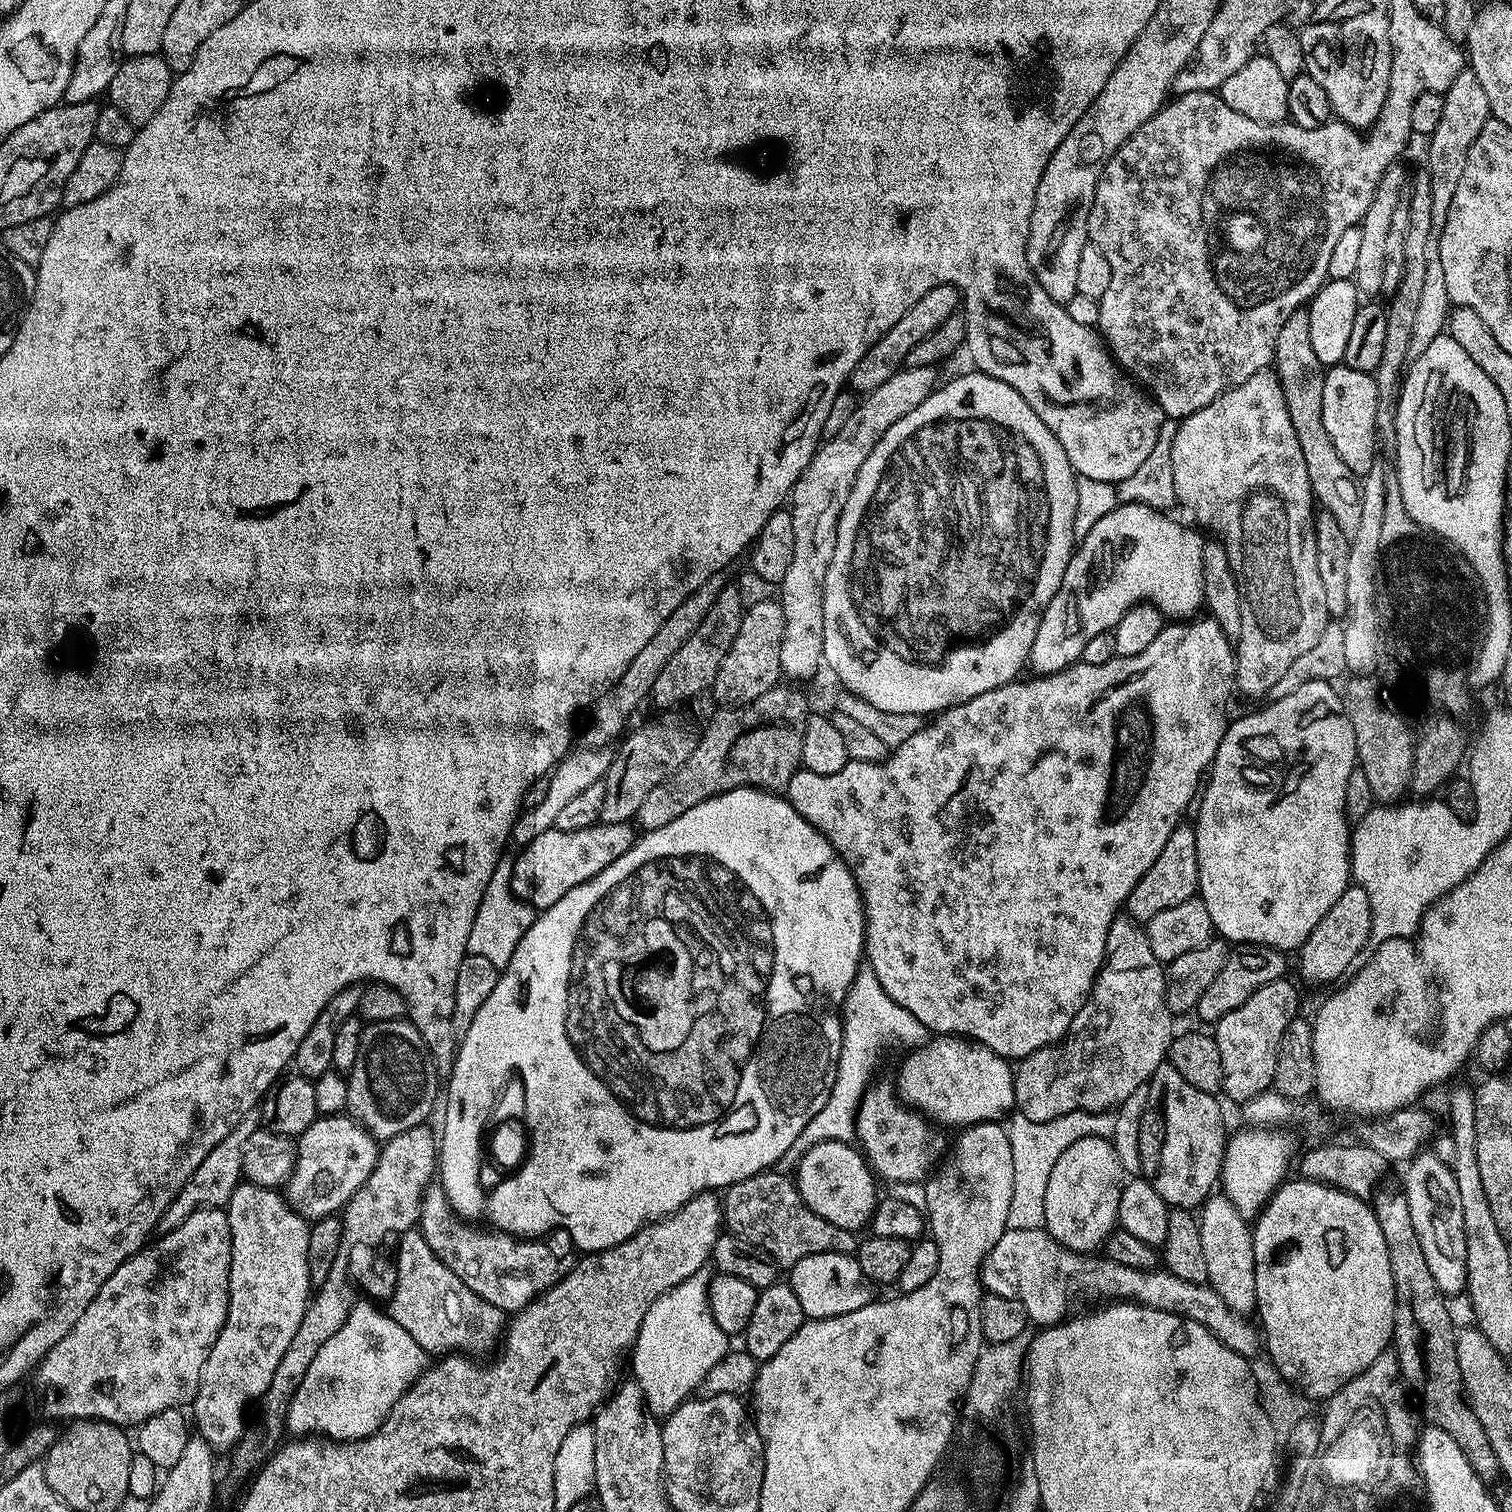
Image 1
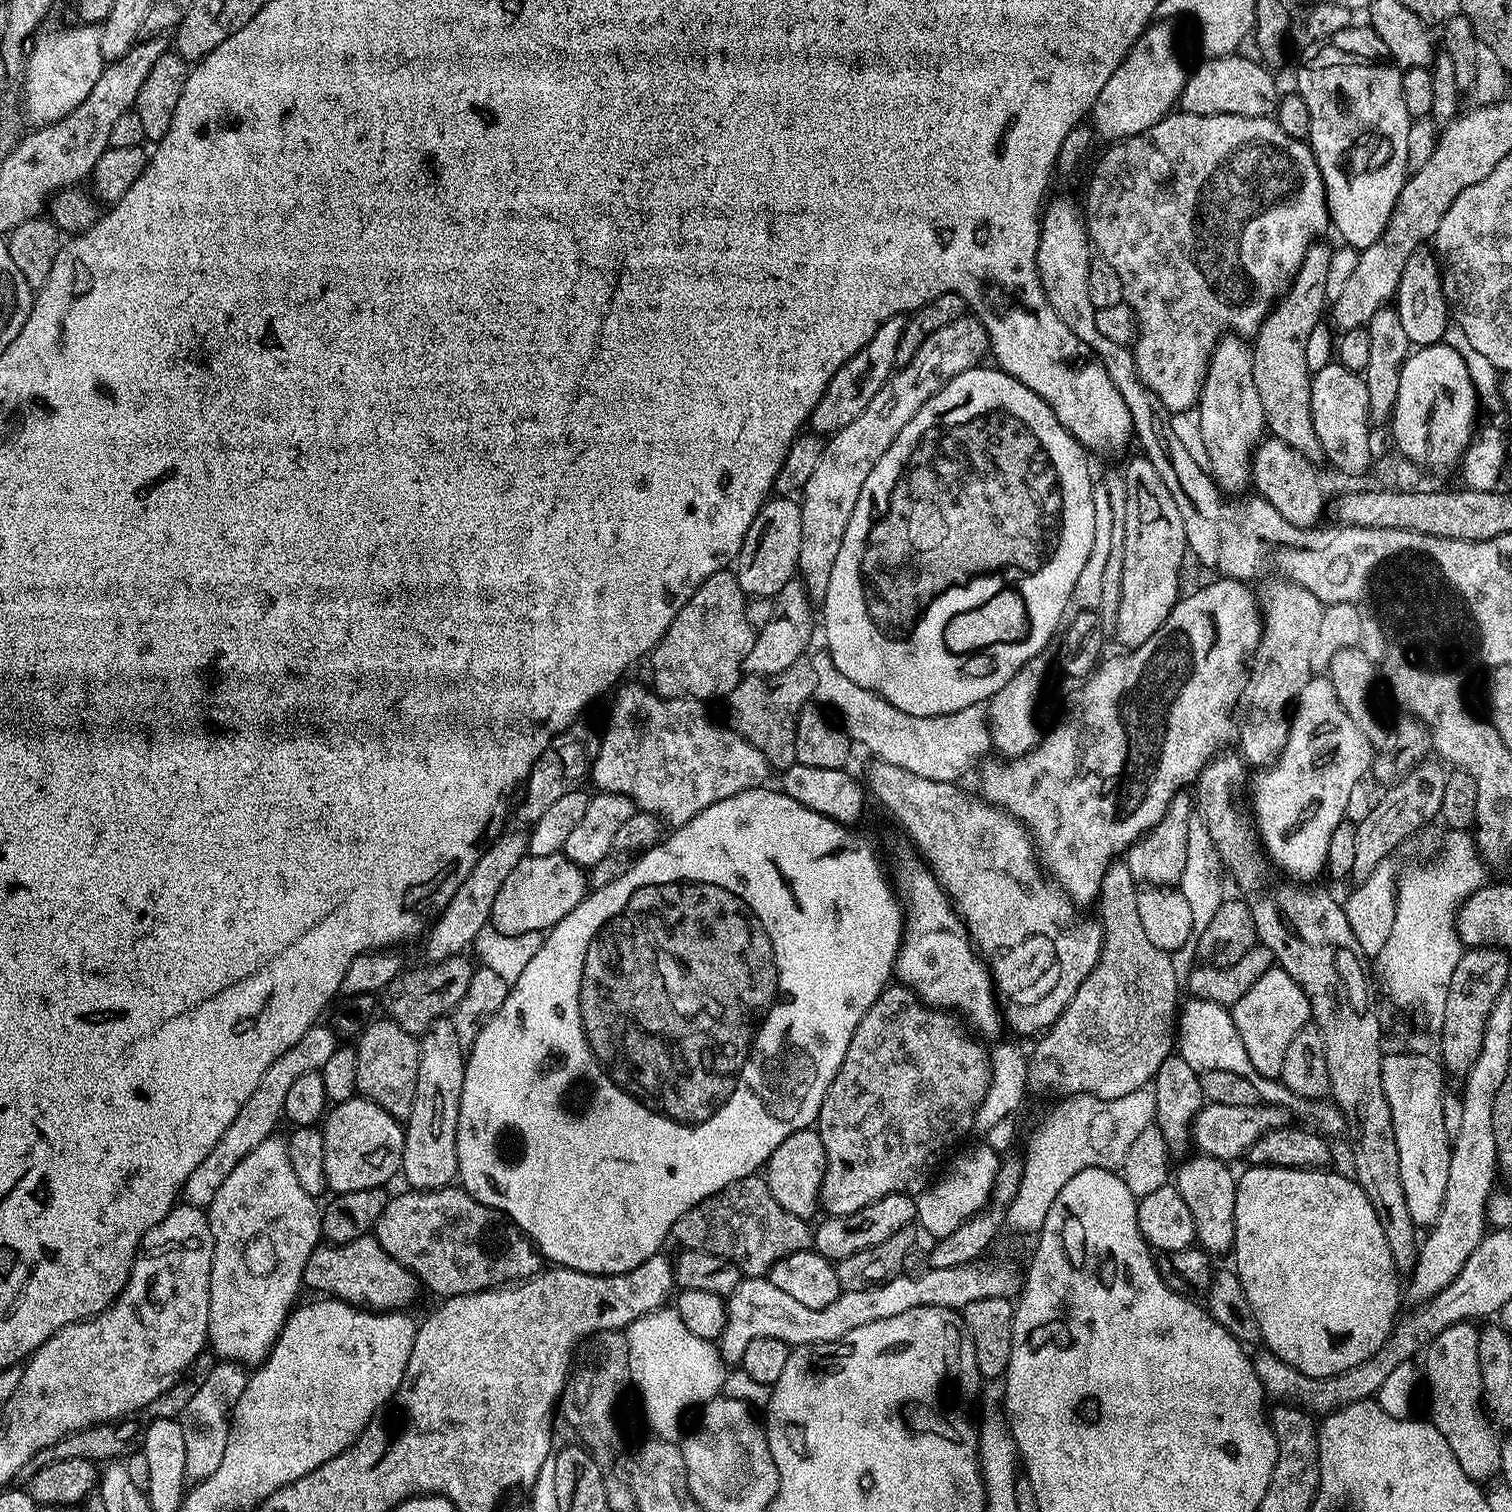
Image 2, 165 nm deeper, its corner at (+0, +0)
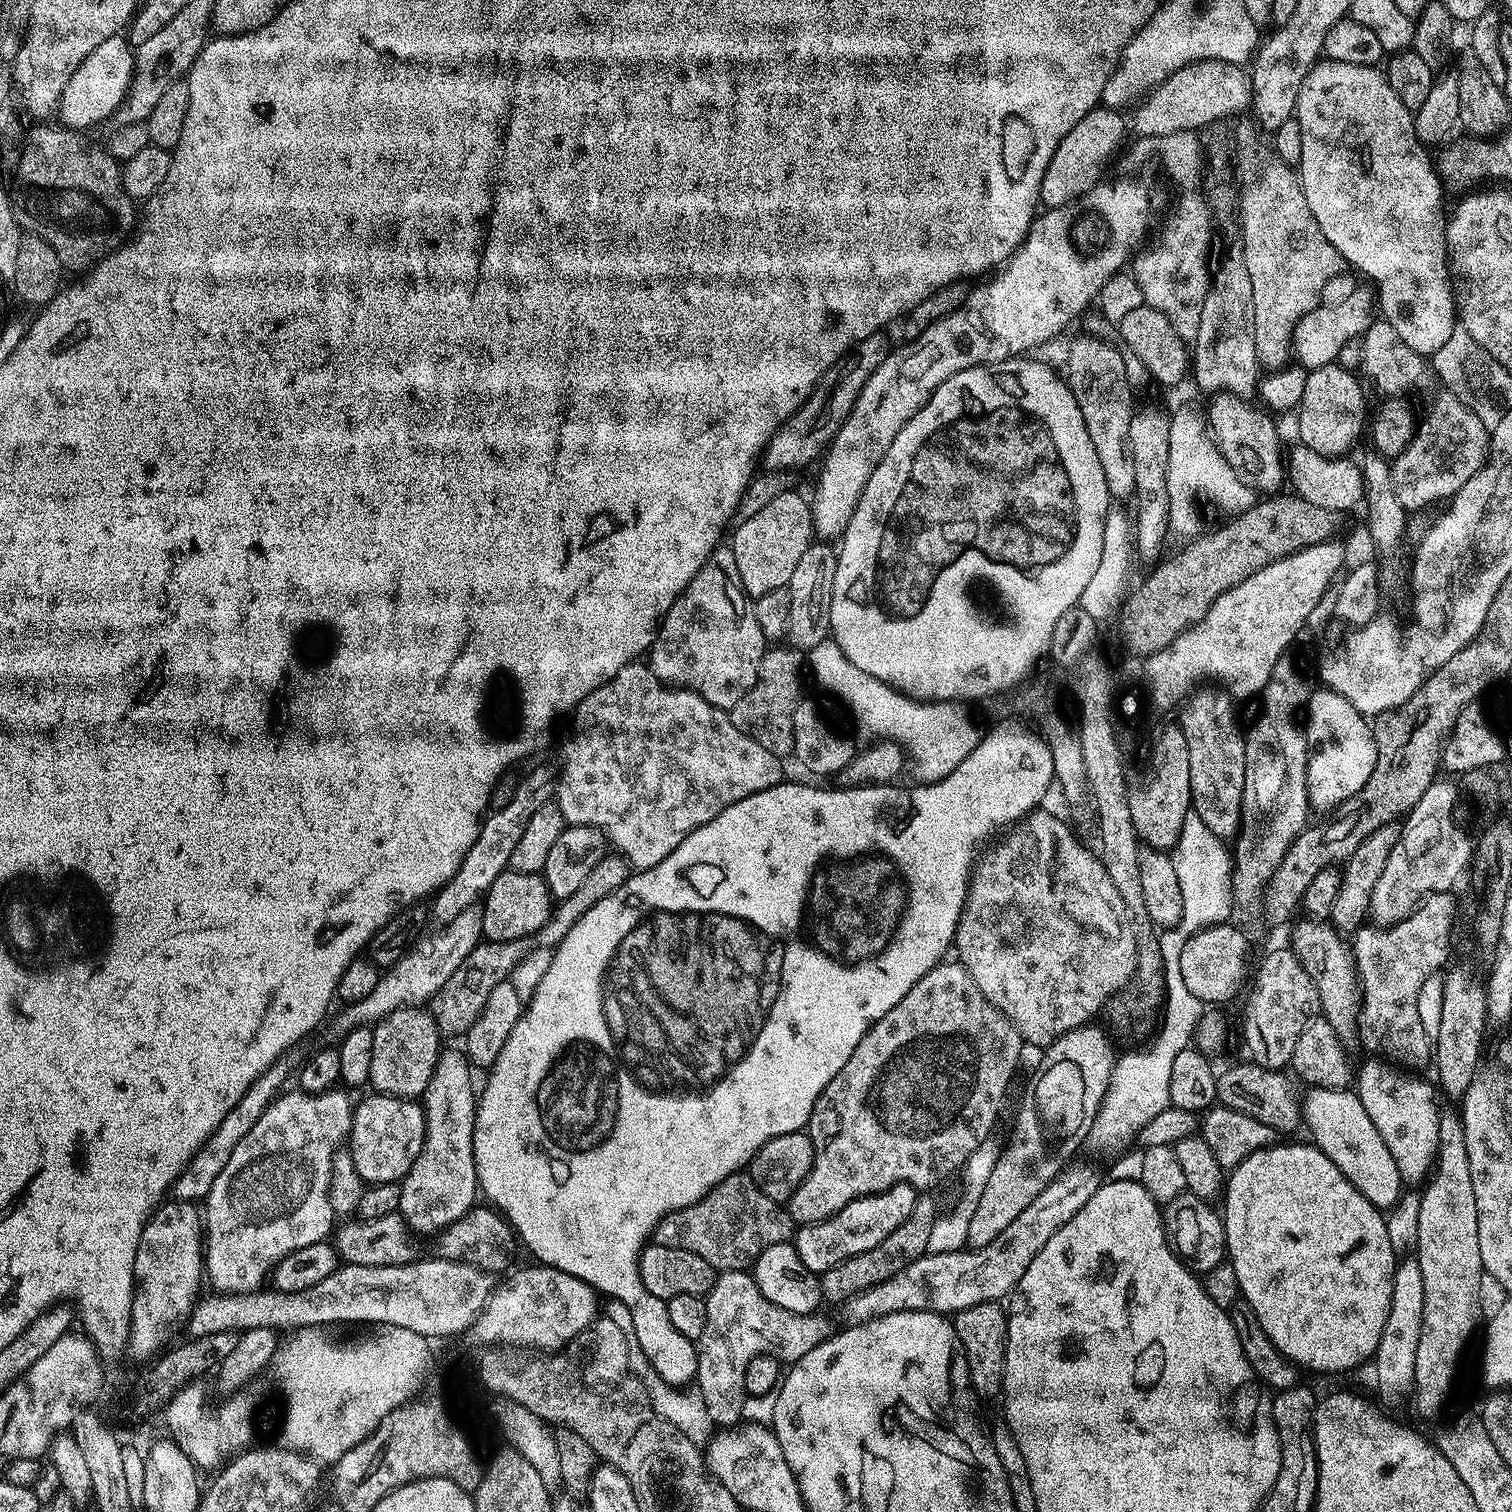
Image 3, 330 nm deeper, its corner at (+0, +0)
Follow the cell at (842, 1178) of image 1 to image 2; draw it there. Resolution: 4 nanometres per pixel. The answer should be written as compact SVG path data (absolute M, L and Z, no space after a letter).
M815 1127L803 1128L790 1134L790 1138L786 1138L786 1142L782 1142L782 1146L778 1146L778 1150L774 1150L774 1154L770 1154L766 1165L768 1189L770 1194L774 1194L778 1206L790 1210L790 1214L794 1214L798 1218L811 1221L812 1215L818 1212L820 1187L825 1170L826 1150L822 1146L819 1132Z

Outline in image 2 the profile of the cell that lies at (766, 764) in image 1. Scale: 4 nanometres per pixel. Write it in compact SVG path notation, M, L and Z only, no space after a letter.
M786 666L786 670L769 676L745 675L726 697L727 723L768 759L772 770L783 770L796 763L796 723L805 704L796 696L792 684L796 684L796 676L792 676L792 666Z

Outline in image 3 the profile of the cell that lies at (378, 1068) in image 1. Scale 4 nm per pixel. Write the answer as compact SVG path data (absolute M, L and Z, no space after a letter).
M423 1007L399 1008L372 1028L374 1058L370 1061L370 1084L377 1093L405 1098L423 1097L442 1051L442 1037L435 1015Z

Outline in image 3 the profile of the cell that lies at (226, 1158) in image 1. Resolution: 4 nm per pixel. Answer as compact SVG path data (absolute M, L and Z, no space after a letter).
M473 906L464 910L440 931L442 932L432 940L432 948L413 947L381 975L378 986L374 986L374 990L365 1000L349 1003L336 1018L337 1033L349 1032L351 1028L375 1026L399 1008L427 1005L427 1000L429 1003L440 993L442 986L450 982L454 970L463 968L470 950L474 950L481 943L484 935L481 909Z

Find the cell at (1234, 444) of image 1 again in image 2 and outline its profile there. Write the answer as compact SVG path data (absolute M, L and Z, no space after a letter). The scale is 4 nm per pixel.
M1276 578L1262 592L1262 631L1260 645L1252 658L1248 681L1242 690L1234 713L1234 728L1238 733L1239 751L1249 765L1268 766L1275 761L1288 741L1288 725L1290 723L1290 705L1299 697L1306 682L1312 679L1314 669L1312 659L1318 646L1318 630L1324 625L1325 605L1300 584L1294 584L1287 578Z

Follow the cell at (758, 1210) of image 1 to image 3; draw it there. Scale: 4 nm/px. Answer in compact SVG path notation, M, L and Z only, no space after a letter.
M741 1170L718 1182L718 1186L710 1189L698 1202L666 1214L652 1229L650 1240L658 1246L670 1246L674 1250L690 1250L690 1254L698 1254L698 1258L710 1262L710 1266L720 1272L743 1272L755 1265L762 1250L767 1250L770 1246L787 1244L793 1236L794 1225L788 1216L787 1207L779 1200L766 1198L766 1194L758 1190L758 1186L747 1171Z

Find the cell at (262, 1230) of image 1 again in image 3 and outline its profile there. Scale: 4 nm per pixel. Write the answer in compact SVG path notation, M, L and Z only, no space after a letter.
M293 1090L277 1095L262 1118L254 1122L254 1130L234 1146L230 1162L226 1162L222 1174L214 1178L214 1186L206 1197L206 1247L202 1252L202 1264L207 1279L208 1276L212 1279L213 1289L219 1292L257 1291L286 1254L329 1239L334 1228L334 1213L330 1206L332 1159L341 1151L343 1144L340 1143L343 1140L345 1143L352 1134L354 1100L347 1096L347 1091L340 1091Z

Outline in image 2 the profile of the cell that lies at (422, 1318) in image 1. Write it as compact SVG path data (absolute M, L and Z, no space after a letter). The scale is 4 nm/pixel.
M369 1234L354 1238L354 1242L334 1245L324 1242L316 1247L310 1258L306 1258L303 1287L313 1288L316 1294L343 1300L361 1310L394 1312L407 1309L407 1304L416 1296L418 1281L407 1268L382 1250L375 1235Z

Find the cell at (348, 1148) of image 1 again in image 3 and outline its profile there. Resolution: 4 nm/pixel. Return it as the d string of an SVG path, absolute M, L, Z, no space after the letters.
M371 1094L352 1109L350 1151L354 1166L369 1185L394 1184L414 1166L414 1158L424 1145L426 1118L424 1105L412 1098Z

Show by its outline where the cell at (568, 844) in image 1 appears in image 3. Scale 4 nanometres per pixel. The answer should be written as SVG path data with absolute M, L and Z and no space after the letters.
M505 870L498 874L482 897L483 939L501 944L523 936L532 936L550 919L553 907L554 899L548 891L543 875Z

